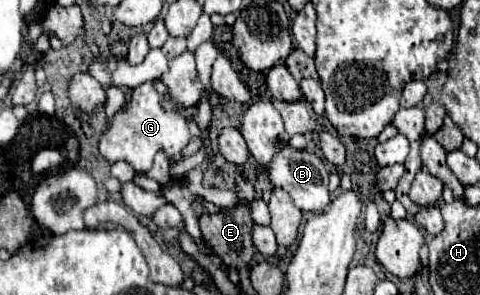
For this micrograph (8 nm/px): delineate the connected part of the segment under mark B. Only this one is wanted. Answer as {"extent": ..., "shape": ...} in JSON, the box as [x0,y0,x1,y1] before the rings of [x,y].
{"extent":[265,142,331,212],"shape":[[[279,142],[279,150],[275,152],[275,158],[271,160],[271,164],[267,164],[265,172],[269,176],[269,184],[273,188],[287,190],[295,206],[301,208],[303,212],[323,212],[331,202],[329,190],[327,190],[329,172],[325,164],[321,162],[321,158],[317,158],[315,154],[307,150],[297,150],[287,142]]]}

